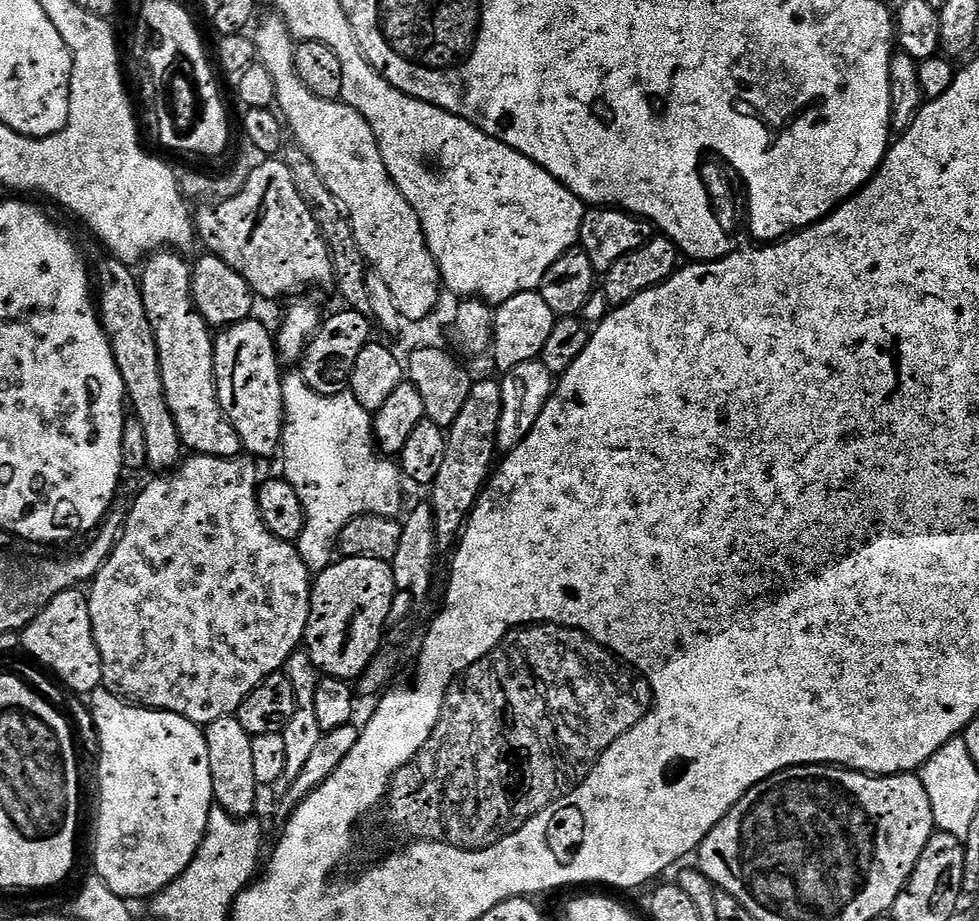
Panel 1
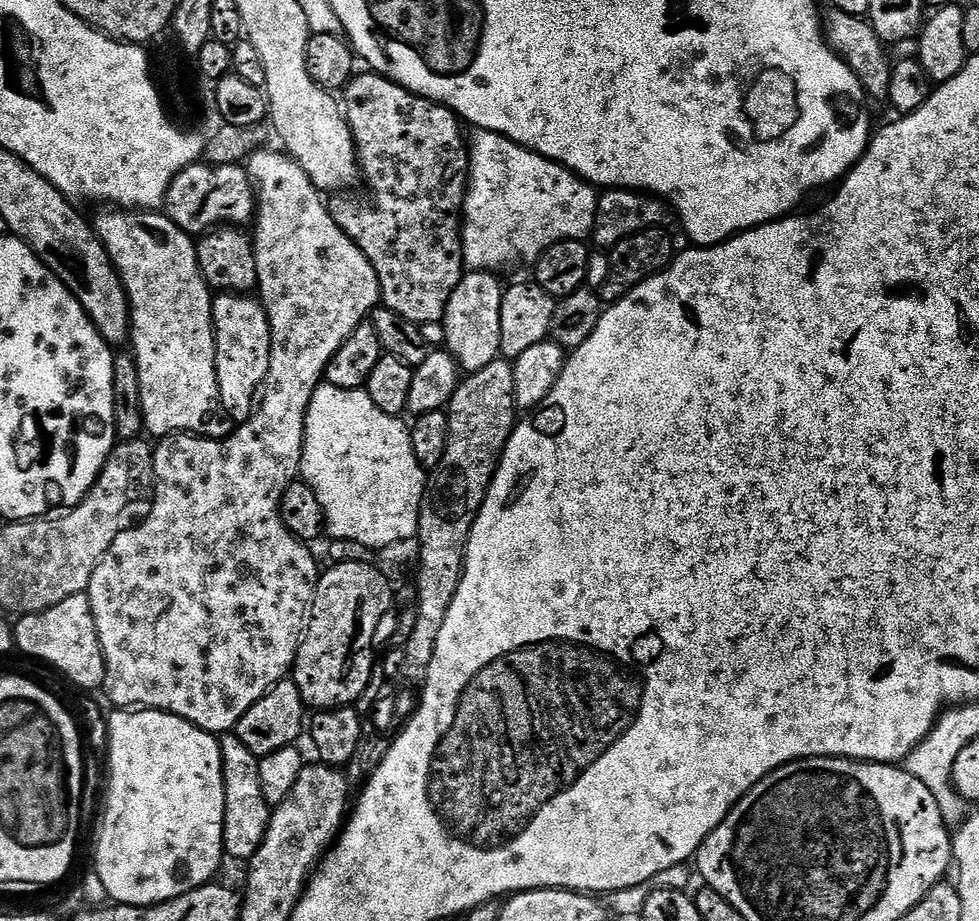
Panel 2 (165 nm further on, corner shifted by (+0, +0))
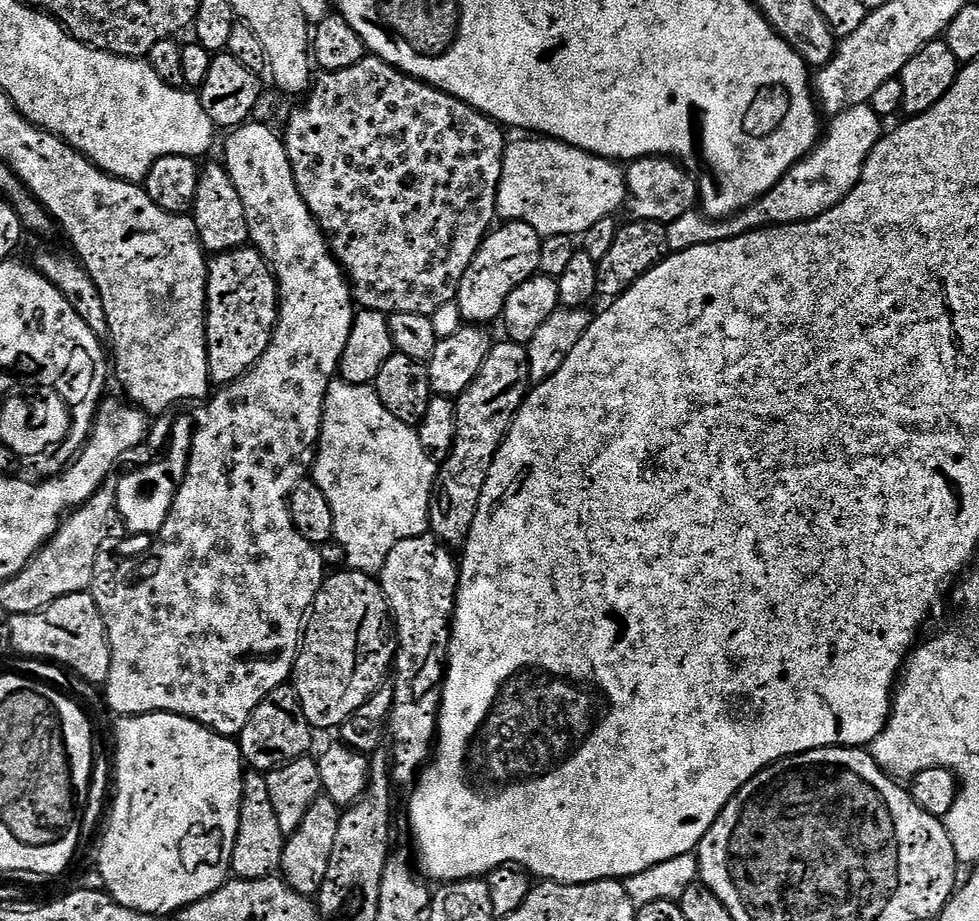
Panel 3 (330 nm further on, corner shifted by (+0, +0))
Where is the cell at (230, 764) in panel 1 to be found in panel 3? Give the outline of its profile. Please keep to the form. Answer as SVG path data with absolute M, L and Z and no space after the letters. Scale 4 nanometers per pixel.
M255 770L245 771L242 798L244 800L240 803L238 834L234 838L232 851L231 875L237 880L266 878L279 869L286 839L282 826L278 826L278 814L274 814L274 806L270 802L267 775Z

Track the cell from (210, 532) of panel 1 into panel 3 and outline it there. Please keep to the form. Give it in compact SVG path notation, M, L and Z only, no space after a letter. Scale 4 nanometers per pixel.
M245 122L240 125L239 128L233 128L227 133L228 141L224 144L224 157L222 157L222 163L227 168L230 178L234 182L234 190L238 190L238 198L242 198L242 206L246 206L246 222L248 223L248 238L251 247L255 248L257 252L261 252L264 255L264 259L268 261L272 272L276 275L276 286L280 293L280 303L278 305L278 311L276 313L276 329L272 332L272 340L268 343L268 349L262 354L262 358L259 360L250 371L245 374L241 380L237 380L235 384L225 384L219 389L220 392L216 397L213 395L211 399L207 401L208 409L204 412L204 417L199 417L198 423L195 425L195 432L193 434L192 452L189 454L188 465L185 470L184 480L179 484L179 488L176 491L176 496L173 498L172 509L169 510L168 517L165 520L165 524L161 526L159 532L157 532L152 541L152 549L145 554L144 557L132 556L129 560L124 560L117 566L114 561L107 560L107 555L101 554L100 557L94 562L94 578L92 579L92 587L90 589L94 602L98 606L98 610L102 614L102 622L104 628L108 631L108 645L110 646L110 674L108 675L107 684L103 685L102 692L108 695L108 704L117 713L117 717L123 718L125 716L145 716L148 712L173 712L179 716L185 716L191 720L197 720L202 726L206 726L210 731L217 732L219 736L226 736L229 738L239 737L240 732L246 726L246 722L250 718L250 714L254 714L254 710L262 702L262 698L266 698L266 694L270 694L274 689L281 688L283 684L289 683L292 675L292 668L296 665L296 654L300 650L300 641L302 639L302 633L306 627L306 617L311 613L312 603L315 602L317 594L320 592L320 587L324 584L326 579L326 569L322 558L320 557L320 549L315 544L306 542L306 538L302 538L302 534L298 534L298 530L294 526L294 522L290 518L290 506L288 505L288 499L292 491L298 486L300 480L305 479L312 471L312 465L316 463L316 450L320 442L320 431L322 430L322 418L324 417L324 396L328 392L328 387L332 385L332 381L337 379L338 369L340 367L340 359L342 358L342 350L346 350L346 338L350 338L350 326L352 325L352 317L354 315L354 293L352 291L352 285L344 271L340 267L339 260L332 254L332 249L328 243L328 238L325 236L323 230L320 228L319 222L313 218L310 214L310 210L306 206L306 202L302 198L302 194L298 190L298 186L294 182L294 170L290 166L290 158L288 157L288 151L284 148L283 139L279 135L276 136L272 133L273 129L266 124L255 124L253 122Z

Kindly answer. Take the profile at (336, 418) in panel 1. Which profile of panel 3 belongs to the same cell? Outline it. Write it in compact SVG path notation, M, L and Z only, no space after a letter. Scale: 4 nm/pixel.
M339 378L332 381L324 396L320 442L310 476L322 494L326 494L326 502L330 502L330 511L334 514L334 540L346 550L347 567L351 571L379 574L390 550L394 550L398 542L429 531L428 511L437 471L437 461L422 450L416 428L398 422L398 418L382 406L375 387L367 384L354 386Z

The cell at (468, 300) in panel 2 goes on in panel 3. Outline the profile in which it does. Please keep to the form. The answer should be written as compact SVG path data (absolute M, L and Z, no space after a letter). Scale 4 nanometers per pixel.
M507 221L499 226L485 237L459 283L456 307L465 319L463 321L472 326L488 326L495 319L497 321L503 315L510 292L529 277L537 275L540 269L543 237L528 223Z

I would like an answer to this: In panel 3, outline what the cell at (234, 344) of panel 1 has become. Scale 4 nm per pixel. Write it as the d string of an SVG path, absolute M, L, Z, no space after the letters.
M251 246L236 248L233 252L221 252L208 260L208 307L206 309L206 338L208 339L208 378L213 385L235 384L259 362L268 349L272 332L276 329L276 313L280 293L276 275L261 252Z

